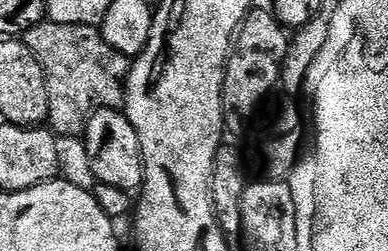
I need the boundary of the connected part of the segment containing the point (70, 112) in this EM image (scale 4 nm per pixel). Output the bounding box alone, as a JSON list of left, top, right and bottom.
[24,22,131,137]

